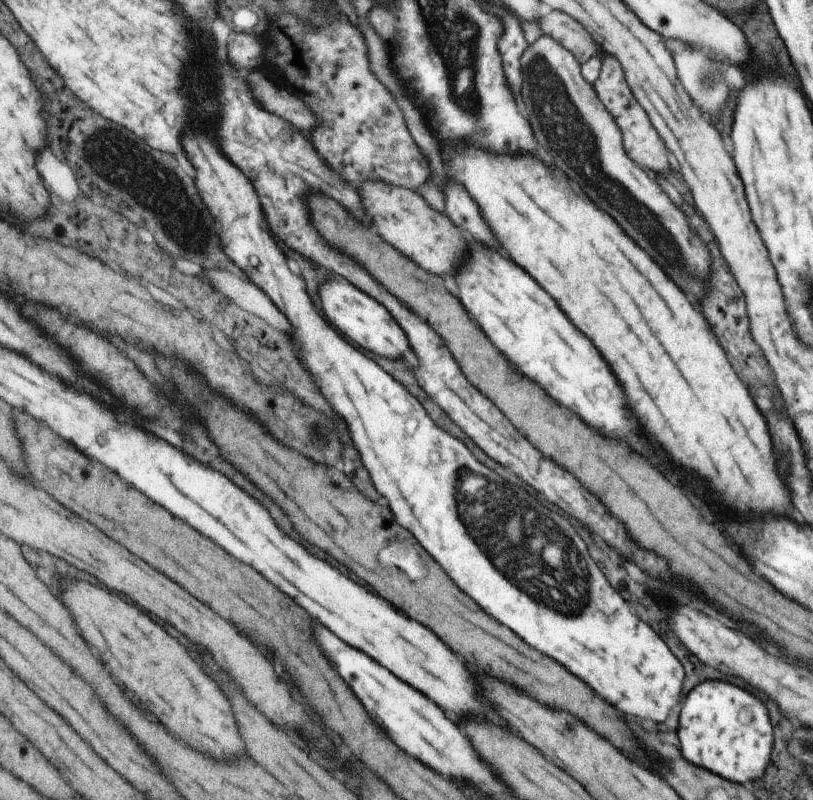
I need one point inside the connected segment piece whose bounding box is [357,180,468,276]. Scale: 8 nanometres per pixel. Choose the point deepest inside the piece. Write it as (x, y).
(401, 216)

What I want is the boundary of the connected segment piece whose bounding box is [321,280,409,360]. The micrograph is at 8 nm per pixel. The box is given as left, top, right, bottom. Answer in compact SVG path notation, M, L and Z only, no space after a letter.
M337 280L321 286L321 306L323 306L323 312L327 314L327 318L343 334L349 336L355 344L359 344L365 350L369 350L377 356L389 358L389 360L397 360L397 358L401 358L403 352L409 350L403 330L389 316L389 312L381 304L371 300L367 294L359 292L355 286L349 286L349 284L343 284Z

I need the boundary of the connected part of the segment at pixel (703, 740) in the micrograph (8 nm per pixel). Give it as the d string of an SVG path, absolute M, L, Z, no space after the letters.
M703 682L685 696L685 702L679 712L677 738L679 738L679 752L685 760L691 760L691 764L707 769L717 776L723 776L727 780L735 780L739 784L751 782L763 774L769 762L771 744L773 744L771 724L763 704L757 698L753 698L749 692L738 686L727 686L725 682Z

